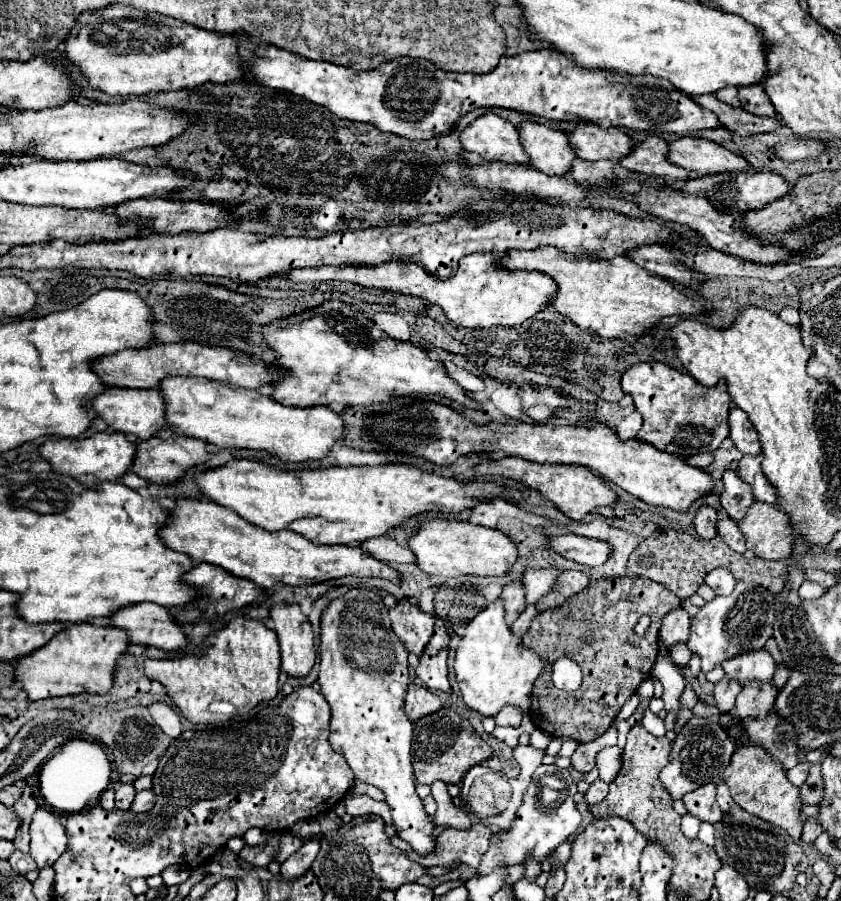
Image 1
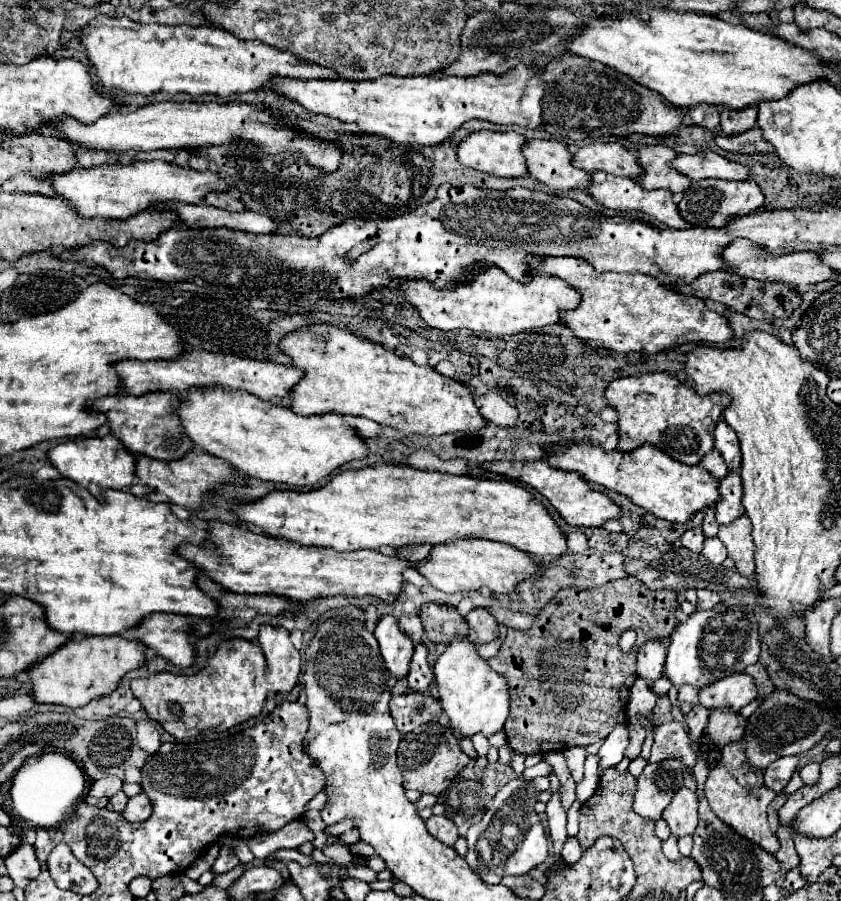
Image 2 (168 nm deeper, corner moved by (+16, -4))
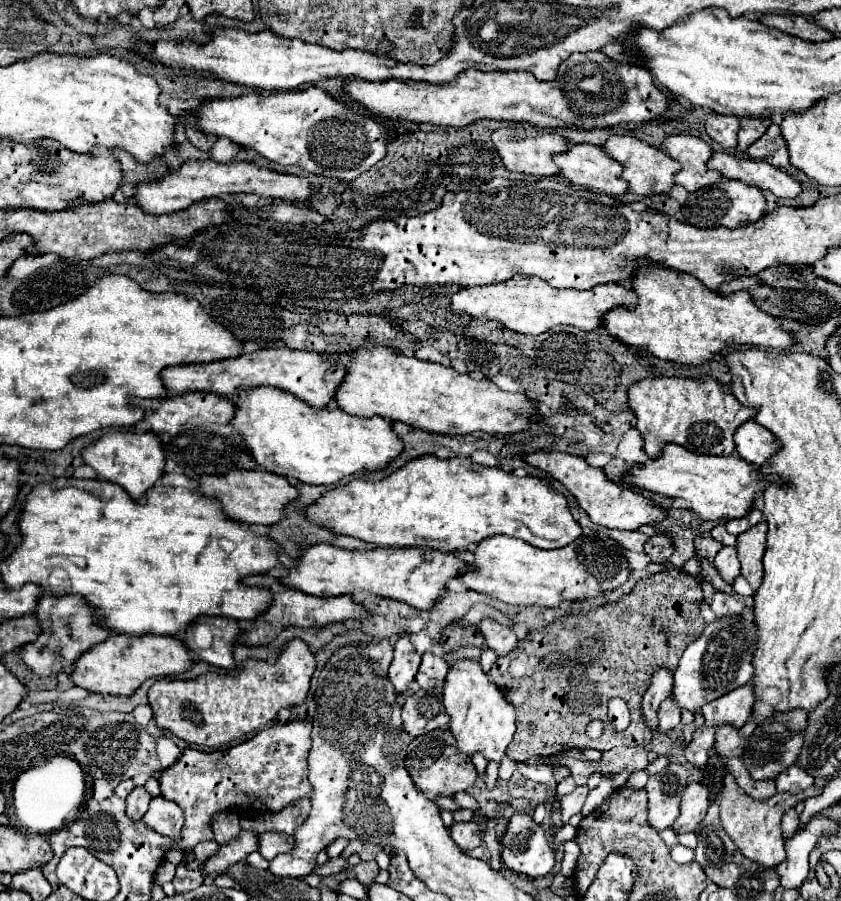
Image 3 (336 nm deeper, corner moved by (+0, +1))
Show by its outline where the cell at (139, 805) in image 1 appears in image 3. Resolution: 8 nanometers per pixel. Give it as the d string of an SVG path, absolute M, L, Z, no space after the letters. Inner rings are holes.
M156 796L150 802L148 812L144 814L144 824L150 826L152 830L156 830L162 836L170 836L170 838L180 838L180 828L184 824L184 814L180 810L180 806L176 806L174 802L166 800L164 796Z

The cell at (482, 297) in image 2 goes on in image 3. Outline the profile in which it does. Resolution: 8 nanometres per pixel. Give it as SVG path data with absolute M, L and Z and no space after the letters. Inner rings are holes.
M514 274L510 280L492 284L492 286L472 286L460 288L450 298L450 312L468 314L472 318L488 318L504 324L508 330L518 334L538 336L552 326L568 324L580 330L594 330L602 324L602 314L616 306L634 306L636 294L622 284L600 284L592 286L592 290L558 290L534 276Z

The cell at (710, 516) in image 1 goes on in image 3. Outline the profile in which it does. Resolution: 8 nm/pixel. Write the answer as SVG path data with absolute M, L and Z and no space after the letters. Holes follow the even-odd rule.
M710 532L700 534L700 536L696 538L694 546L696 546L698 556L700 556L700 558L708 558L708 560L712 560L712 558L716 556L716 552L722 548L722 544L720 544L718 540L714 540L714 538L710 536Z

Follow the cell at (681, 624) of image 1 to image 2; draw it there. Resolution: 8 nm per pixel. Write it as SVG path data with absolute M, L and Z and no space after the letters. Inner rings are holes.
M664 639L664 643L646 643L638 651L638 669L636 669L636 673L638 673L640 679L646 681L648 687L652 687L654 681L660 679L662 673L664 673L666 647L668 647L668 639Z

